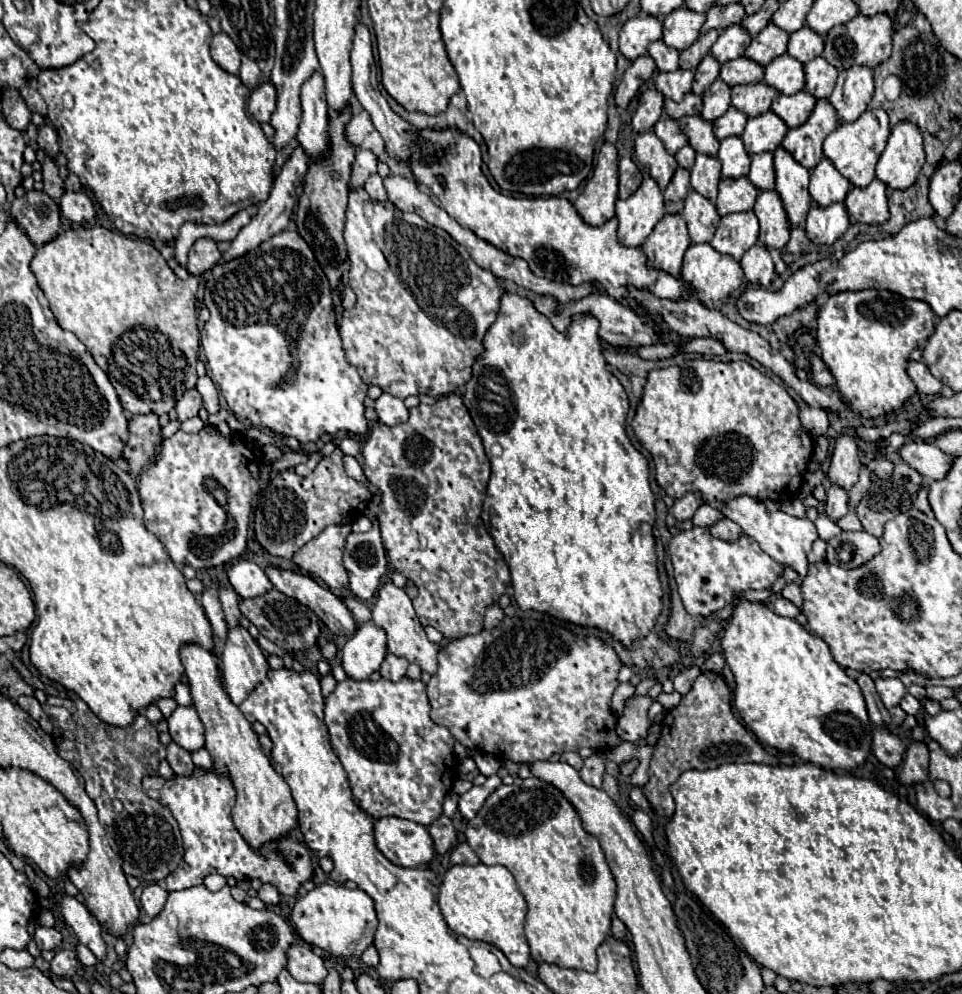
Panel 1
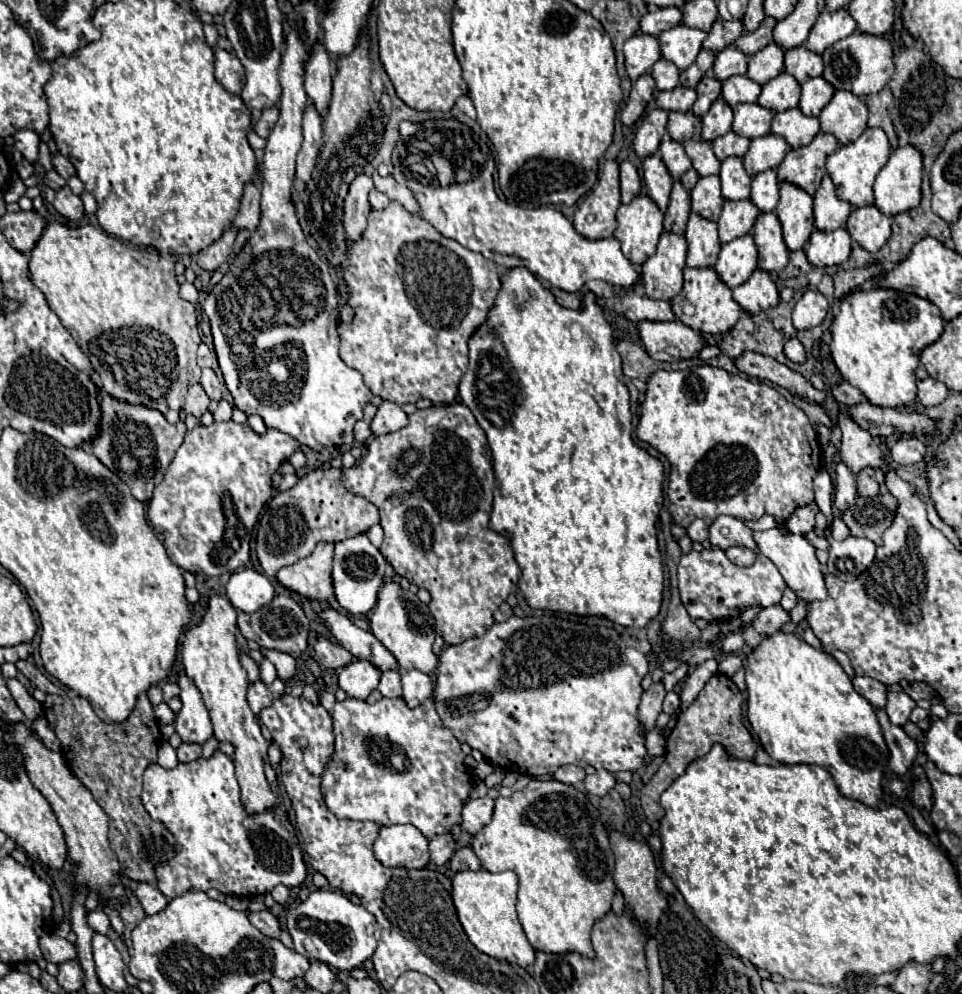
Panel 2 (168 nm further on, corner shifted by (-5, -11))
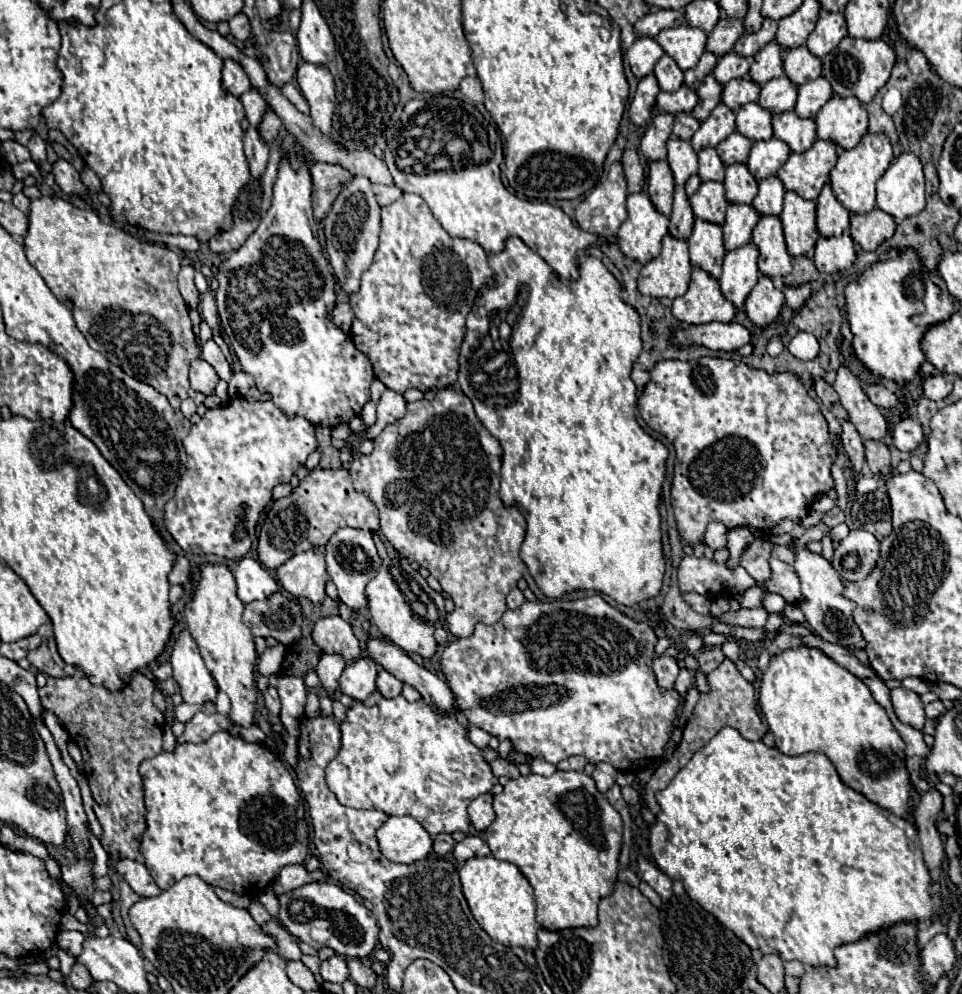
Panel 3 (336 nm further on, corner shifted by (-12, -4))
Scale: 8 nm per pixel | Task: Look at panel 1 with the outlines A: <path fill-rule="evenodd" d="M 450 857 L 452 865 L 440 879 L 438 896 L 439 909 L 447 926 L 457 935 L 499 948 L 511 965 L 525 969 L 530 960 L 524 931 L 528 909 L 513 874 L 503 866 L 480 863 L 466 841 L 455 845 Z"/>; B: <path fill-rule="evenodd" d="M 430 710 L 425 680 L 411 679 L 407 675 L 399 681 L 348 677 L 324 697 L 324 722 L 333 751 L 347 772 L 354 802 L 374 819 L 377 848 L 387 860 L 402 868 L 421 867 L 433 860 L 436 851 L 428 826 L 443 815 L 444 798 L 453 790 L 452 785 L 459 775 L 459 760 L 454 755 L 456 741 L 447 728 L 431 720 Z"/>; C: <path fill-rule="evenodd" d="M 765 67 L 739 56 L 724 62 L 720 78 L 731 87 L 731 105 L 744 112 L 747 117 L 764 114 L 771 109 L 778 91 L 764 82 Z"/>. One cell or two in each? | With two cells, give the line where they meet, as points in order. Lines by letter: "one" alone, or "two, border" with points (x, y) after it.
A: two, border (479, 863), (474, 865), (467, 863), (452, 865)
B: two, border (374, 819), (381, 816), (400, 817), (427, 827)
C: two, border (763, 81), (738, 83), (731, 87)

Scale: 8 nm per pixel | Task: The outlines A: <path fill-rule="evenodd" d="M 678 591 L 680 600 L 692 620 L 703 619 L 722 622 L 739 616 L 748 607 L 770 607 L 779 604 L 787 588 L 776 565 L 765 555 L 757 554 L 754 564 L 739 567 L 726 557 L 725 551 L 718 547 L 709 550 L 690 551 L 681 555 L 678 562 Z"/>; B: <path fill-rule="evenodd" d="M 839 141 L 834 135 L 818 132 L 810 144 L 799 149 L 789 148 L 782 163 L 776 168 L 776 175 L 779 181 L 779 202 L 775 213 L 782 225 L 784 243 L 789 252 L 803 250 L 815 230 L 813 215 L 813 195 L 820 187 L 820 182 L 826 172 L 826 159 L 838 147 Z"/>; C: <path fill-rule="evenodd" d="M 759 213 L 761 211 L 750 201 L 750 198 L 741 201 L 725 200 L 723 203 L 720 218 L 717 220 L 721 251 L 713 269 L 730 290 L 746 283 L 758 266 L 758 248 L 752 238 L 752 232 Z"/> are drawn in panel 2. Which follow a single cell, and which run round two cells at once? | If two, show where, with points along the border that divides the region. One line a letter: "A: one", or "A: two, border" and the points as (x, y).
A: one
B: two, border (780, 185), (783, 182), (790, 182), (803, 188), (812, 196)
C: two, border (751, 233), (742, 234), (729, 242), (721, 244)

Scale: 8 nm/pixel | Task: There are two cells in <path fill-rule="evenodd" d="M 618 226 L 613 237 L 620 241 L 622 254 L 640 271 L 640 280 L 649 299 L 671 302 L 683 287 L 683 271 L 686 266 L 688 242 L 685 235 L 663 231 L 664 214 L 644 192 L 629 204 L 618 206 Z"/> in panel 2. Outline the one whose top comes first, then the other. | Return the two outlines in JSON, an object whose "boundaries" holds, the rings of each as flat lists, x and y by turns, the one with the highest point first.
{"boundaries":[[[643,192,634,197,629,204,618,206,616,219,618,226,614,230,613,237,620,241,622,254,635,265,635,268,640,270,643,263,657,250,660,234,663,233,664,214,654,201]],[[663,231,657,250,640,268,640,280,649,299,671,302,683,287,688,242,685,235]]]}

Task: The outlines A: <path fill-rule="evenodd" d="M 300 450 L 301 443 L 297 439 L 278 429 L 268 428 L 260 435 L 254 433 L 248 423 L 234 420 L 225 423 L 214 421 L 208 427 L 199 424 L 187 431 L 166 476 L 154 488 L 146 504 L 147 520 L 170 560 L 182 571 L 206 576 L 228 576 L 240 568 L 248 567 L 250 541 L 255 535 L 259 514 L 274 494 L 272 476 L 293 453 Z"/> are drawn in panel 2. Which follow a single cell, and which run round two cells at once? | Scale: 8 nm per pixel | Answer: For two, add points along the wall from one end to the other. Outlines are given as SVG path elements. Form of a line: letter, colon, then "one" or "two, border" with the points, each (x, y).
A: one

